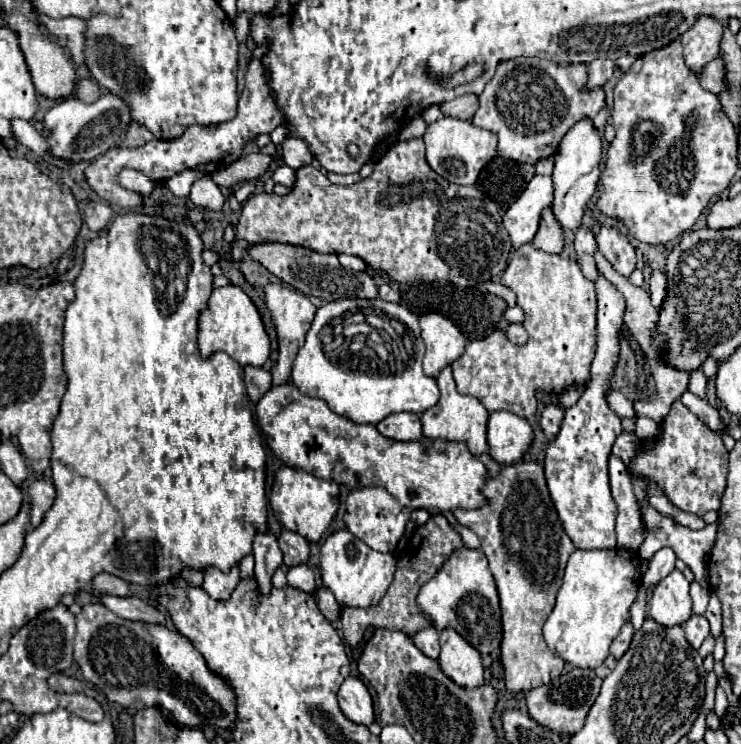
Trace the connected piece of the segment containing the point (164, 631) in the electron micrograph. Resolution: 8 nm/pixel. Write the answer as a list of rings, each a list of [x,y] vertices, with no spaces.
[[[100,602],[86,604],[76,616],[74,660],[88,682],[98,686],[110,702],[124,708],[144,710],[156,706],[188,728],[232,728],[234,724],[232,686],[208,670],[202,654],[188,638],[162,624],[124,620]]]

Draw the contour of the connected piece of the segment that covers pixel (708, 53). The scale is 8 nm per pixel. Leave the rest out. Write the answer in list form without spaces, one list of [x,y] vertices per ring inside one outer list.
[[[700,18],[696,24],[680,36],[684,46],[686,66],[700,74],[700,70],[718,56],[722,40],[722,24],[714,18]]]

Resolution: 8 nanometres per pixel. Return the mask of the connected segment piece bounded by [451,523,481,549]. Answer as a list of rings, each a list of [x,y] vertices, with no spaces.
[[[461,524],[451,525],[463,537],[463,542],[468,548],[479,548],[481,543],[479,538],[470,529],[462,526]]]

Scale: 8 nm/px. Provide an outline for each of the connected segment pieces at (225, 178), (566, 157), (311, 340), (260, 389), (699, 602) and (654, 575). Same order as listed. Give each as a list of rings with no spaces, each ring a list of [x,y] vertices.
[[[260,152],[248,154],[248,156],[238,158],[236,162],[232,162],[228,168],[214,172],[212,178],[216,180],[216,184],[232,188],[234,184],[250,180],[250,176],[262,176],[270,168],[272,160],[274,160],[274,156],[268,156],[268,154],[260,154]]]
[[[582,118],[576,122],[558,146],[558,154],[554,154],[554,204],[552,212],[564,230],[576,230],[584,216],[584,208],[596,192],[596,184],[600,178],[600,160],[602,160],[602,136],[590,118]]]
[[[338,300],[318,308],[306,342],[294,360],[292,382],[306,396],[324,400],[330,410],[356,424],[378,424],[394,412],[422,414],[432,408],[440,398],[440,390],[436,380],[422,372],[424,344],[390,344],[390,358],[380,358],[374,348],[354,356],[350,348],[342,346],[344,314],[350,308],[360,308],[358,304],[358,300]]]
[[[246,366],[244,368],[244,382],[246,382],[248,398],[256,404],[272,388],[272,374],[266,368]]]
[[[690,584],[690,596],[692,596],[692,604],[694,604],[694,614],[698,614],[698,616],[702,616],[704,612],[706,612],[706,606],[708,606],[708,598],[710,598],[710,594],[708,592],[704,592],[702,588],[700,588],[700,584]]]
[[[662,548],[660,552],[656,552],[656,556],[648,562],[648,570],[642,576],[642,584],[646,588],[656,588],[656,584],[668,576],[668,572],[674,570],[674,562],[676,562],[676,554],[670,548]]]

